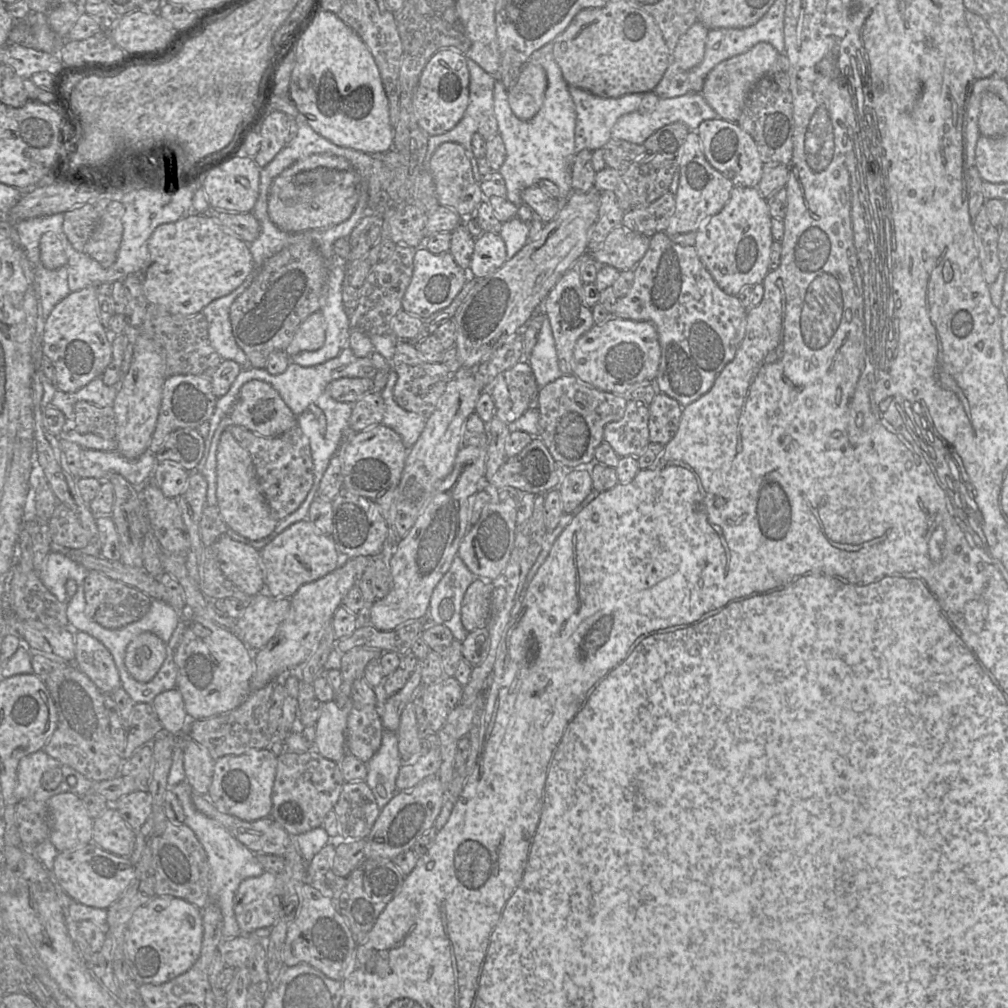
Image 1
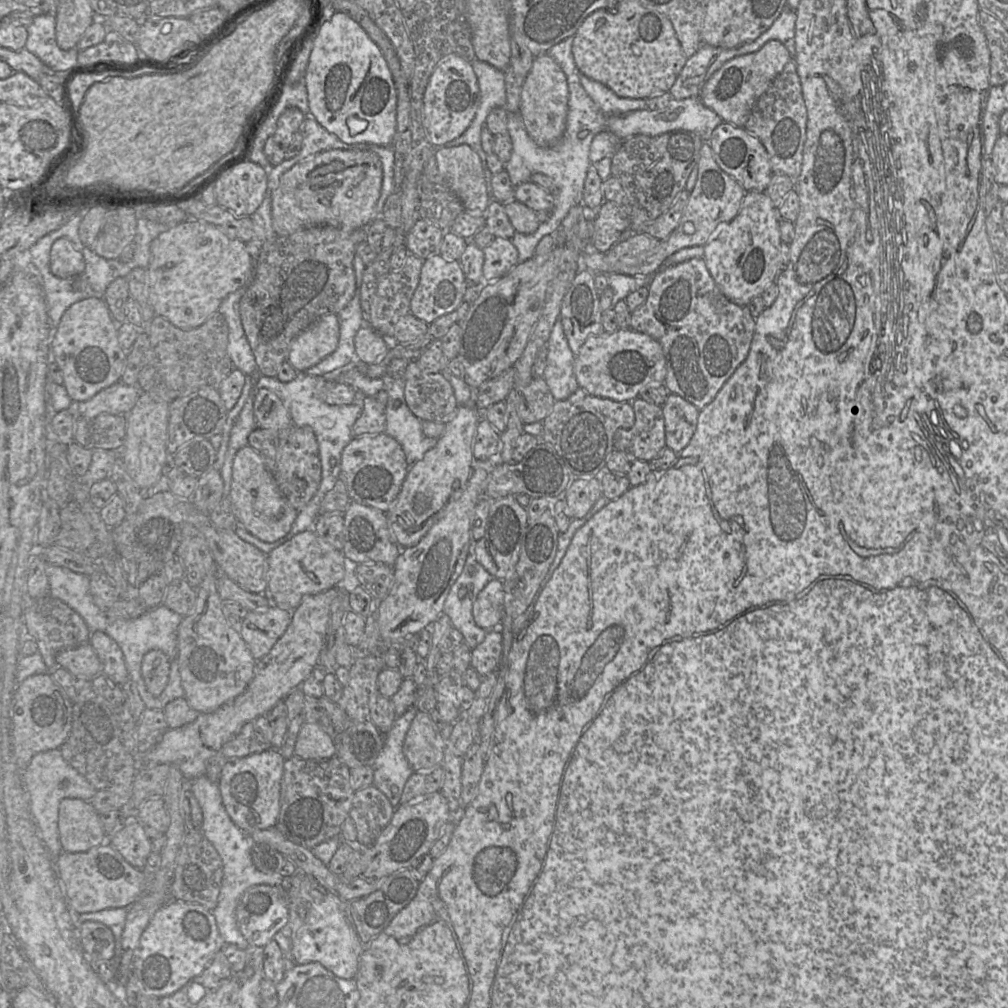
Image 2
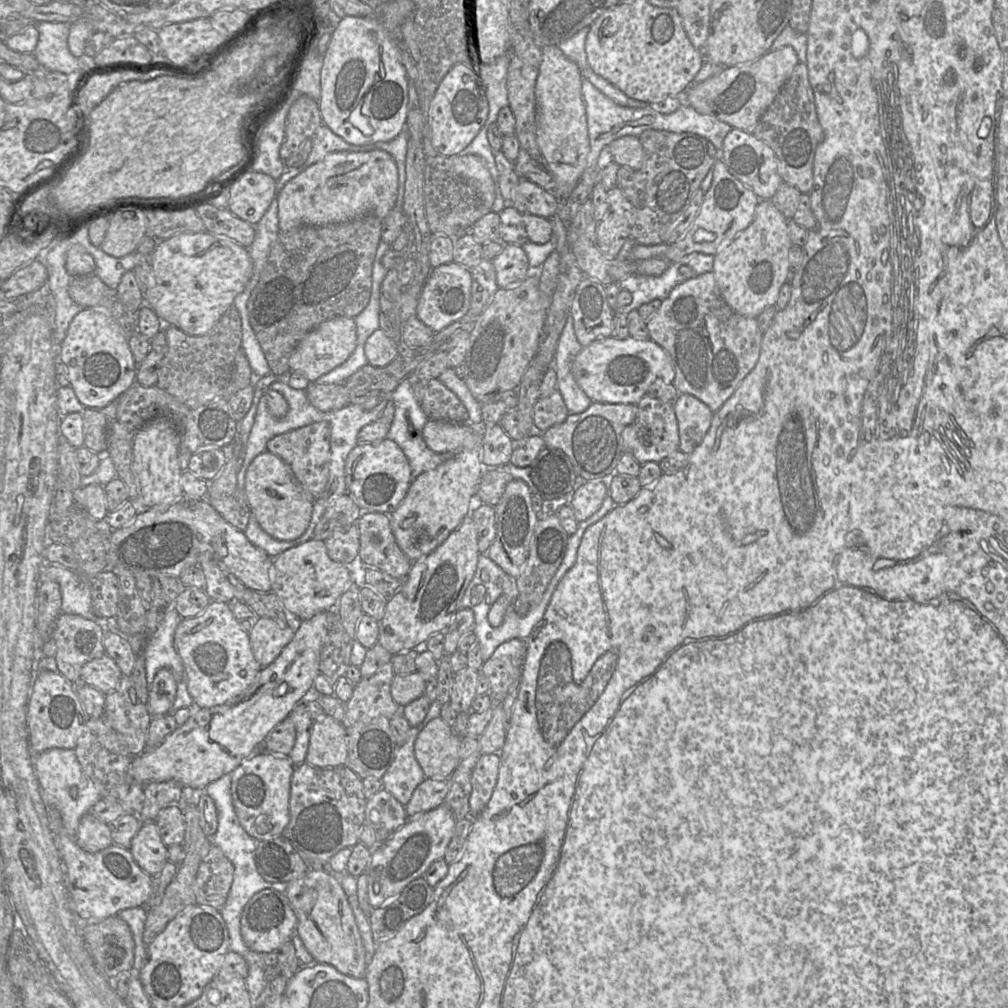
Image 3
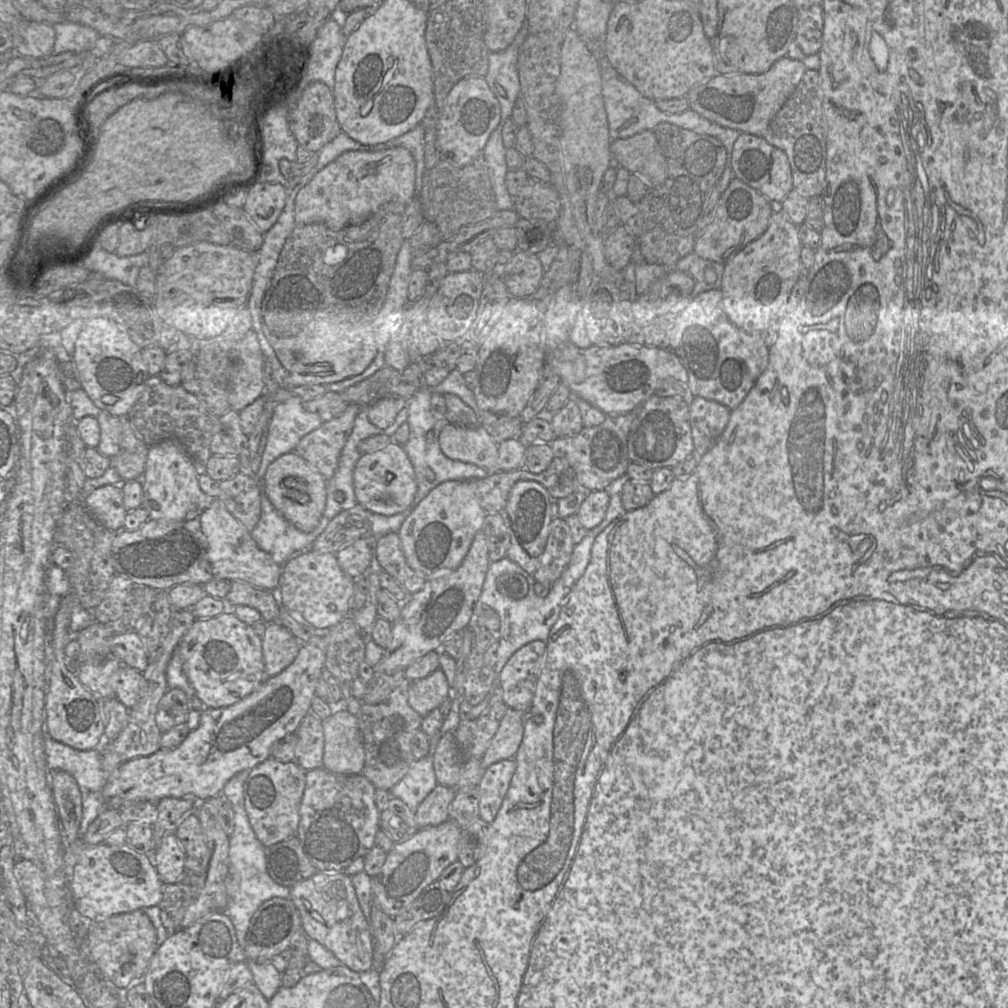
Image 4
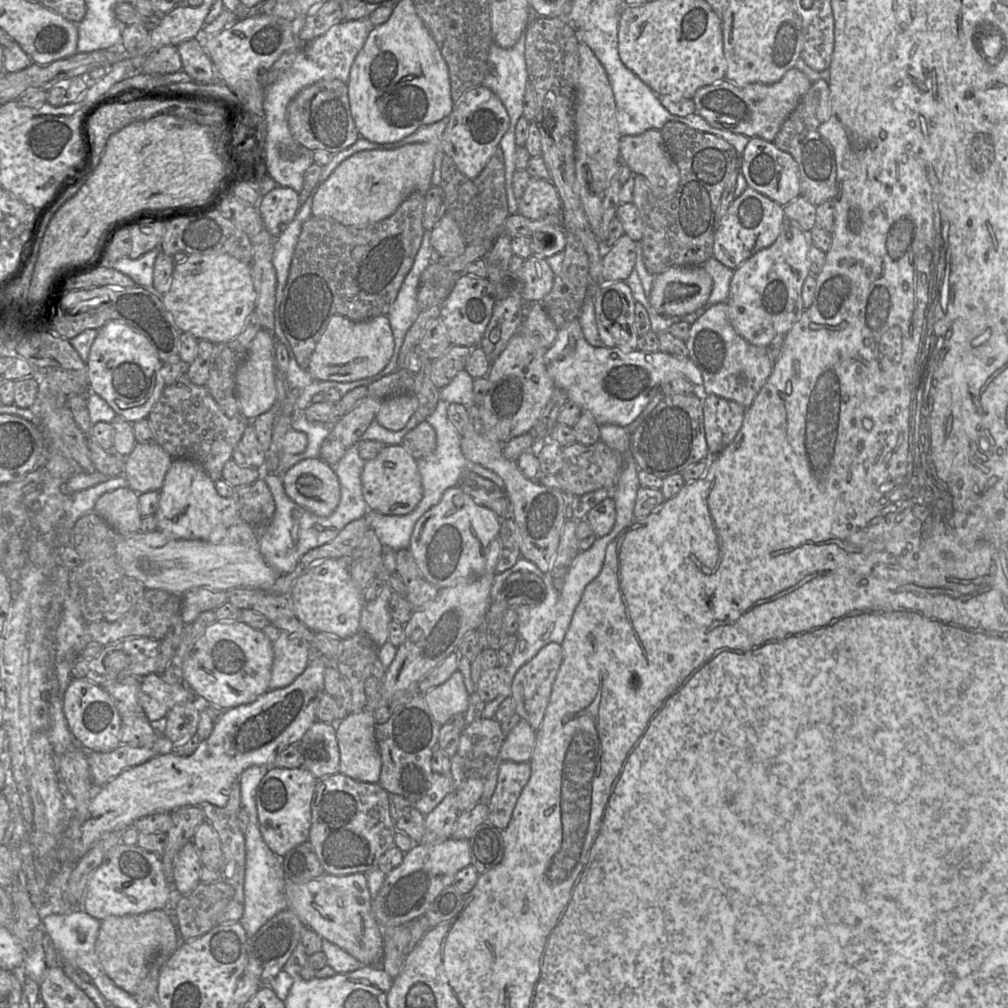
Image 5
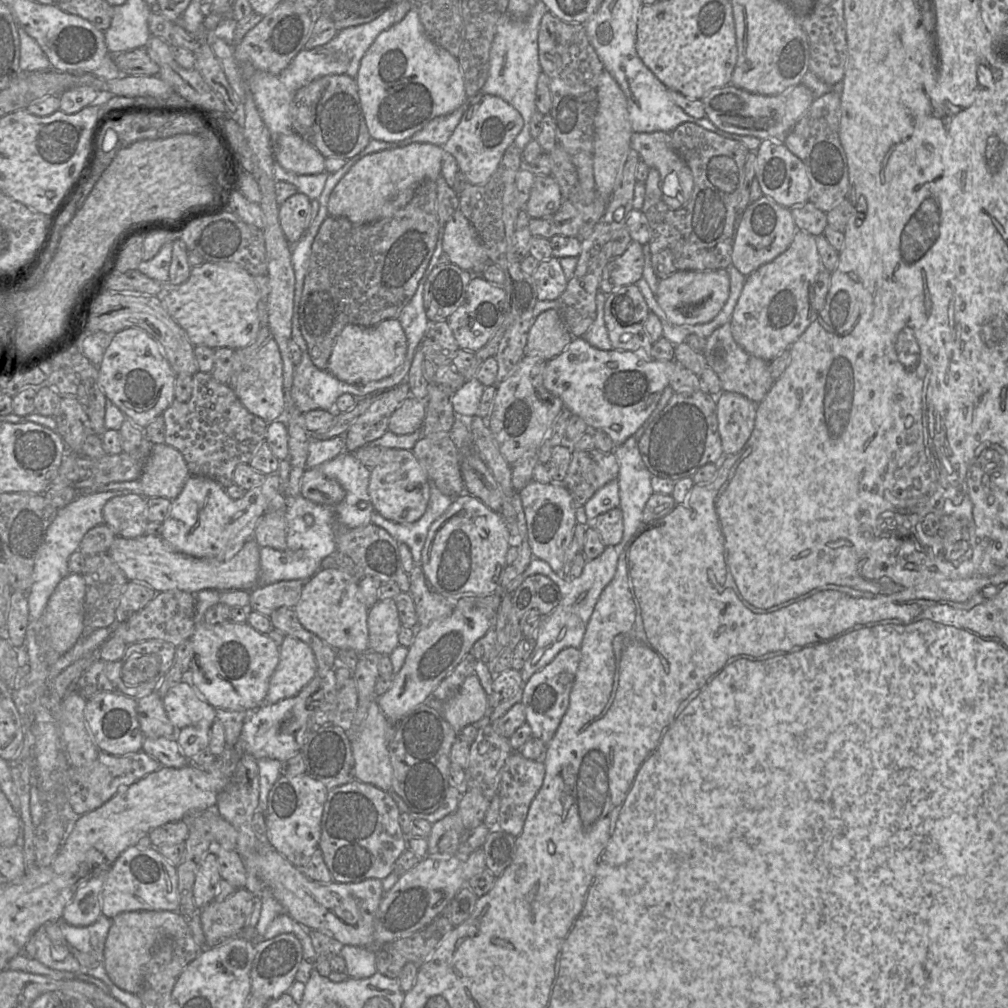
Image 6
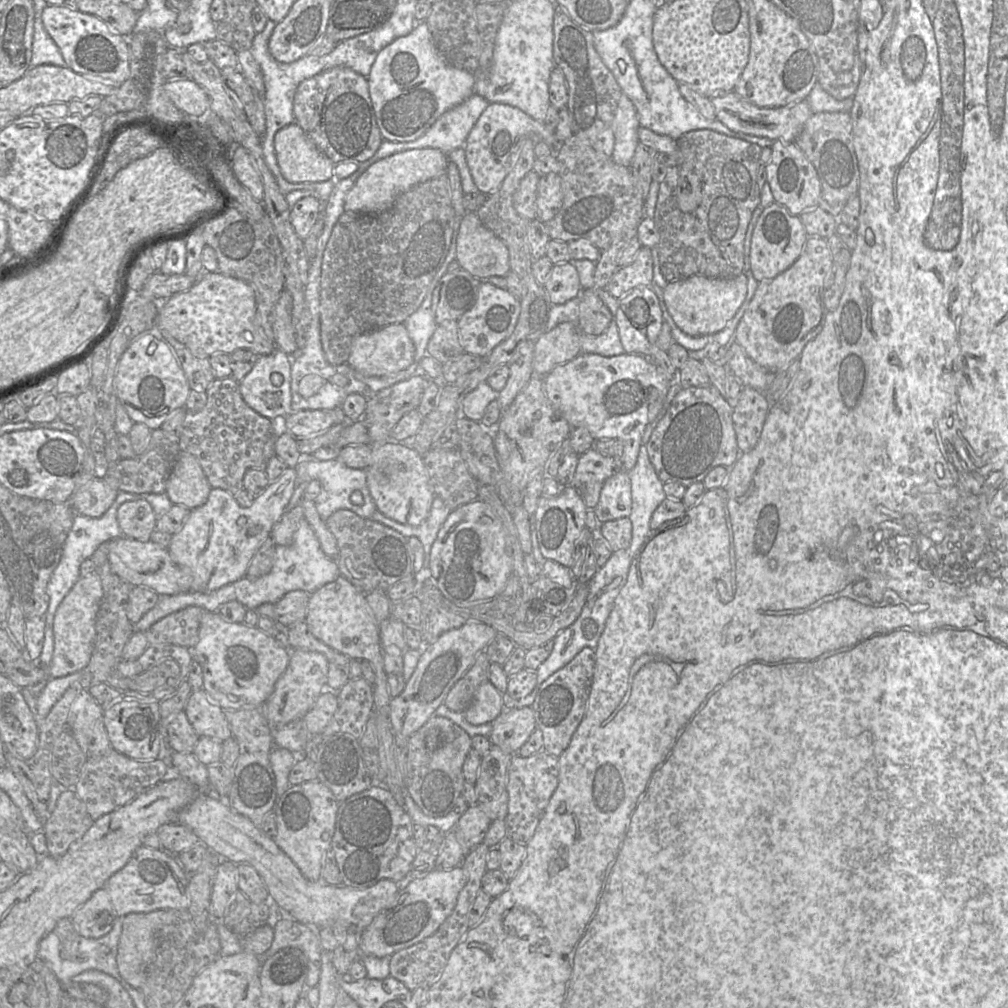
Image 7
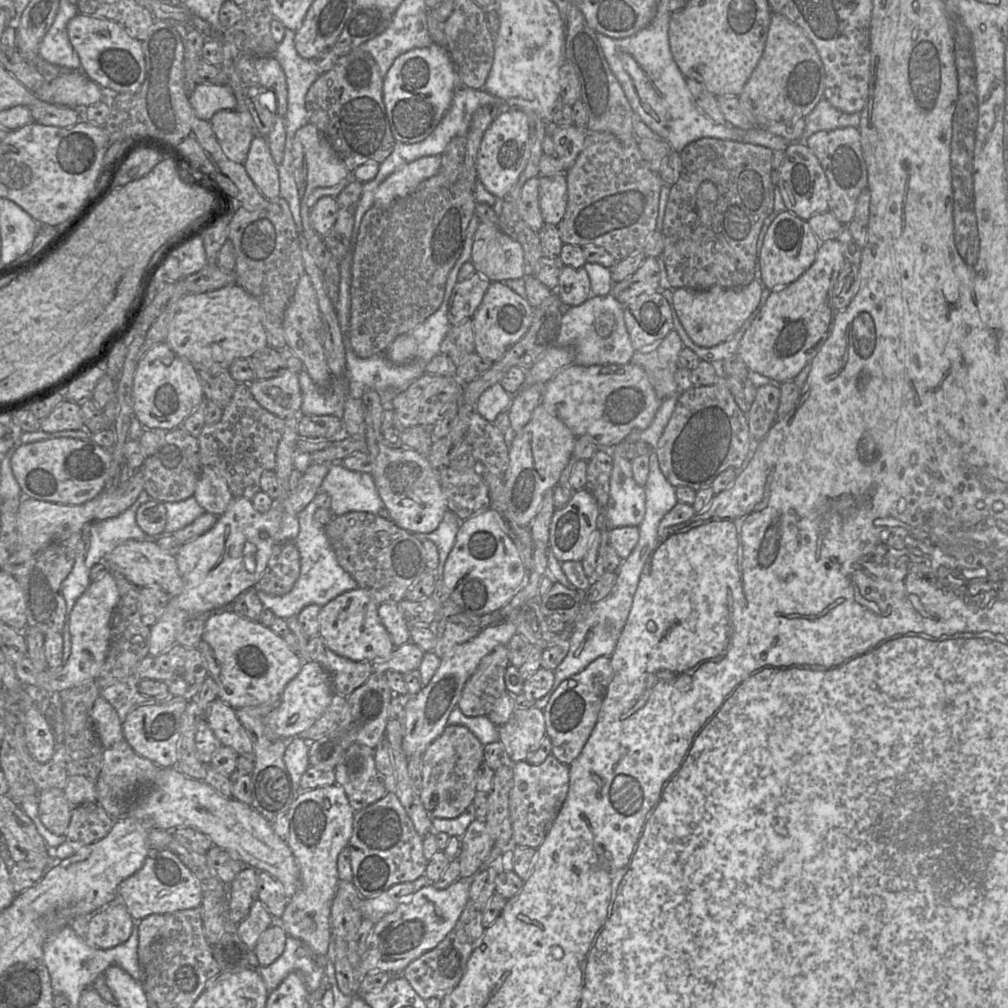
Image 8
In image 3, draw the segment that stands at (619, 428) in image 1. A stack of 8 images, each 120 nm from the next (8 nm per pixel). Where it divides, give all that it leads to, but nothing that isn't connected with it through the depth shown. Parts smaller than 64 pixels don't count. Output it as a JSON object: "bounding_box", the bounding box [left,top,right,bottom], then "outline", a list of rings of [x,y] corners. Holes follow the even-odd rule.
{"bounding_box":[621,395,679,465],"outline":[[[645,395],[636,406],[634,422],[626,426],[621,433],[624,453],[630,454],[642,465],[650,461],[659,463],[679,450],[679,429],[673,403]]]}

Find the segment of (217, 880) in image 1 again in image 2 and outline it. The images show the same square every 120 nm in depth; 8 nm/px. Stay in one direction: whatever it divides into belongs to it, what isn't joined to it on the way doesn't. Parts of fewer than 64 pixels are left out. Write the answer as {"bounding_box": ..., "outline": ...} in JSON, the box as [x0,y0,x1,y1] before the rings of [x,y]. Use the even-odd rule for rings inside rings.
{"bounding_box":[191,776,284,951],"outline":[[[206,776],[195,778],[192,780],[191,792],[197,799],[203,814],[203,824],[199,831],[216,849],[223,863],[221,888],[217,905],[212,910],[221,940],[225,944],[234,944],[248,951],[251,945],[240,932],[236,921],[239,900],[243,893],[254,885],[265,884],[280,887],[284,877],[279,874],[265,874],[256,869],[251,858],[251,849],[255,842],[249,834],[240,830],[231,820],[223,805],[218,782],[210,781]]]}

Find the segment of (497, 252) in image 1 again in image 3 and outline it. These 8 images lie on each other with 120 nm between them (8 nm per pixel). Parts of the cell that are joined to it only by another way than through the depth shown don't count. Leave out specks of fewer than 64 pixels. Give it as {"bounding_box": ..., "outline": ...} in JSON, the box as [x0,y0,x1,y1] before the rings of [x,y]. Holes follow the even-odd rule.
{"bounding_box":[491,244,532,289],"outline":[[[505,244],[500,254],[491,260],[500,288],[511,289],[532,275],[528,257],[520,245]]]}

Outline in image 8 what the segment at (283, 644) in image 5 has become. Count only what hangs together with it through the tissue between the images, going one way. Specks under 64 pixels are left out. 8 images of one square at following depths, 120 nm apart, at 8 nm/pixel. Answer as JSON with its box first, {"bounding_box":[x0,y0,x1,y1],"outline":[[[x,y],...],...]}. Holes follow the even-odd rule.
{"bounding_box":[263,660,334,740],"outline":[[[313,660],[303,661],[297,676],[285,687],[280,697],[280,705],[263,718],[264,727],[284,740],[298,737],[322,716],[331,704],[334,694],[326,670]]]}

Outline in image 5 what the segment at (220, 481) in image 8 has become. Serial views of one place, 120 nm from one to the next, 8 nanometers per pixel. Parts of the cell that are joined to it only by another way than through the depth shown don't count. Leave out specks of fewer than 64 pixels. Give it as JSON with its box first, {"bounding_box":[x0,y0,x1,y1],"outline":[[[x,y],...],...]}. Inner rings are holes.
{"bounding_box":[122,443,173,493],"outline":[[[136,443],[132,452],[123,458],[122,475],[136,493],[161,489],[173,457],[159,444]]]}

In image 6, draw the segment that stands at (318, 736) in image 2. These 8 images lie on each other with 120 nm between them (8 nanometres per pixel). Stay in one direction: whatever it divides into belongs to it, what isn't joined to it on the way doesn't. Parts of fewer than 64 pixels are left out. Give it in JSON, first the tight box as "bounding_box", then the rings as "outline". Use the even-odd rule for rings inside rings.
{"bounding_box":[346,701,393,792],"outline":[[[373,701],[360,727],[355,730],[352,727],[346,734],[351,740],[355,780],[388,792],[392,790],[393,769],[385,738],[386,719]]]}

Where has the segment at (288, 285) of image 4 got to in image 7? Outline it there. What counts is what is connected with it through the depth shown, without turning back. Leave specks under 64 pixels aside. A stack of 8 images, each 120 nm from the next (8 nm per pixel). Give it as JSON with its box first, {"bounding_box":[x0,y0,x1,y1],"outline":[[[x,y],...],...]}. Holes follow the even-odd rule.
{"bounding_box":[320,173,455,366],"outline":[[[446,173],[400,194],[393,206],[384,212],[345,211],[340,215],[323,251],[320,275],[320,342],[328,363],[334,366],[346,364],[356,337],[403,323],[420,307],[449,252],[454,227],[455,212]]]}

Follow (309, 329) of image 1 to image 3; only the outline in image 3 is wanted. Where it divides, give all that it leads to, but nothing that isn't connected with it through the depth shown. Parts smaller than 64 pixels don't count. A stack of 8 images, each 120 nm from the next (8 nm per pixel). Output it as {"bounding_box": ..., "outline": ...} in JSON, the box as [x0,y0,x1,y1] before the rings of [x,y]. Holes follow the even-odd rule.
{"bounding_box":[290,317,357,382],"outline":[[[335,317],[322,322],[307,333],[290,356],[290,370],[315,382],[322,375],[343,364],[357,346],[357,328],[354,318]]]}

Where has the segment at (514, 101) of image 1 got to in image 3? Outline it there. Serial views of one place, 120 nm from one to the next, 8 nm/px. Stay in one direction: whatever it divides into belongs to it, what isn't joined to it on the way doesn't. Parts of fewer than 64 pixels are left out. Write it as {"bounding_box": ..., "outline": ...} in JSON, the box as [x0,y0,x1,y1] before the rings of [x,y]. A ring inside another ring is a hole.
{"bounding_box":[535,45,590,198],"outline":[[[558,45],[542,48],[542,59],[535,84],[536,139],[548,164],[548,172],[557,183],[561,198],[568,198],[577,186],[586,169],[590,152],[582,80],[578,65],[570,60]]]}

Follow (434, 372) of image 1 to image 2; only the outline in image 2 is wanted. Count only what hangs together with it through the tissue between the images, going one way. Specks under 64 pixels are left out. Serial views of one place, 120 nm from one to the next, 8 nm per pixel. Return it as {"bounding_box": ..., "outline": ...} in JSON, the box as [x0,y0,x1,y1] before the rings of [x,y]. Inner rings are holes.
{"bounding_box":[404,361,459,424],"outline":[[[416,361],[408,362],[404,384],[405,401],[422,421],[446,424],[459,407],[453,389],[443,375],[423,371]]]}

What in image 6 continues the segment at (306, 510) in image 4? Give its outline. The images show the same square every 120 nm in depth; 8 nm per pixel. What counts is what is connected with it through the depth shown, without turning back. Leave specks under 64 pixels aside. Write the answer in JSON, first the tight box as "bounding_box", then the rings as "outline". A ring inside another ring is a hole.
{"bounding_box":[300,468,345,505],"outline":[[[310,468],[300,478],[300,495],[317,504],[336,505],[345,498],[345,491],[336,480]]]}

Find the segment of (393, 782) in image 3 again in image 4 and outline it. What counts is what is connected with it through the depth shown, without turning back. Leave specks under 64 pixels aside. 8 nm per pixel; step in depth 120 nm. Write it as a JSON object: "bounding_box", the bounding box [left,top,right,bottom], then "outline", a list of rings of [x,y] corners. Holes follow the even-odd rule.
{"bounding_box":[389,755,438,812],"outline":[[[430,755],[415,760],[406,775],[389,791],[413,812],[438,785]]]}

